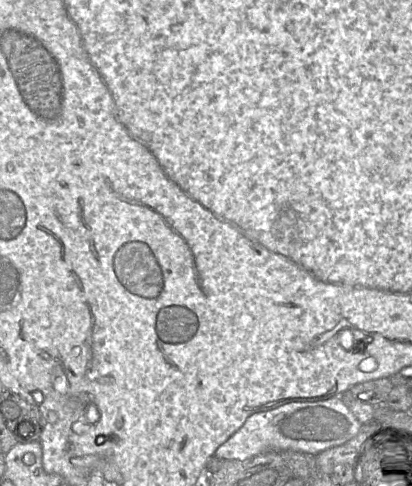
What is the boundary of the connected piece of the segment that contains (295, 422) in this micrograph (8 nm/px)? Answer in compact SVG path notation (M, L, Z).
M341 396L316 402L291 402L250 415L242 427L217 448L214 457L246 460L259 454L286 450L317 455L349 441L361 427Z

